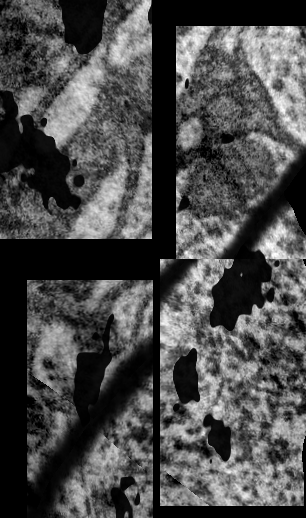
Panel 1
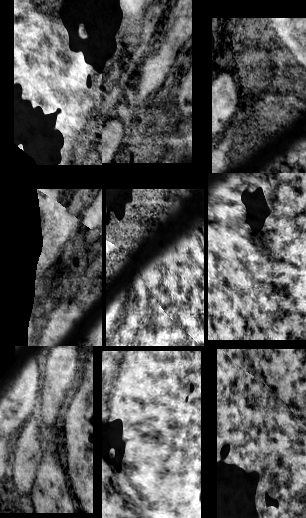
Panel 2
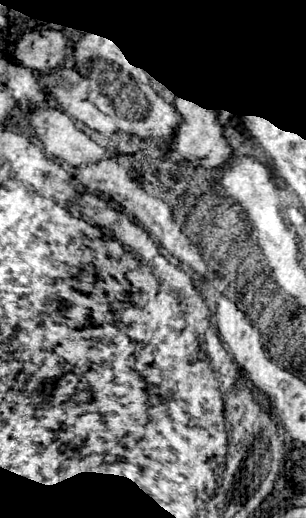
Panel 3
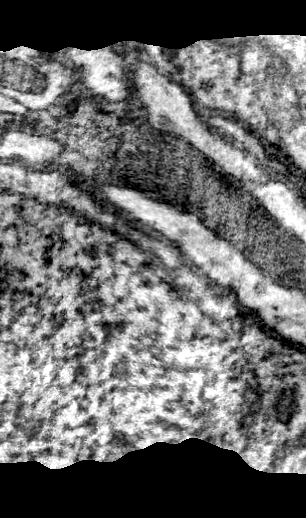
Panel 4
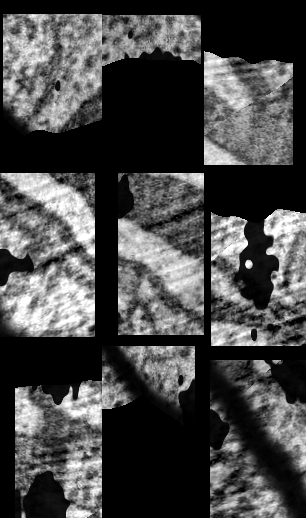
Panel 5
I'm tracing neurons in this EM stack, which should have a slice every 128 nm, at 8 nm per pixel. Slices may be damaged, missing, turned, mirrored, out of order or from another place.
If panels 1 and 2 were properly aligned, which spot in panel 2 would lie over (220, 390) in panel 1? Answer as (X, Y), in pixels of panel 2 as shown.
(284, 371)

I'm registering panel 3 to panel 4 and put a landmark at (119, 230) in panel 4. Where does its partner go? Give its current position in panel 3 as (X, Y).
(156, 282)

